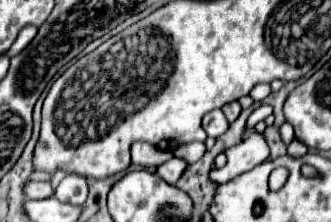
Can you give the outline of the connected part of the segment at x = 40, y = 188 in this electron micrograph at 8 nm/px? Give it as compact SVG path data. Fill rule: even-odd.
M30 181L26 185L26 197L28 199L48 199L54 195L54 189L50 183L40 183L40 181Z

